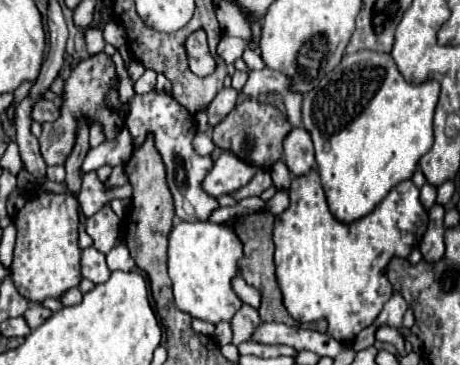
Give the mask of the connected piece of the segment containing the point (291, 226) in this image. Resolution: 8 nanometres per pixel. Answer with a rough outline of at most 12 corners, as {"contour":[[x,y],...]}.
{"contour":[[315,168],[275,218],[283,304],[349,344],[427,230],[411,180],[351,224]]}

